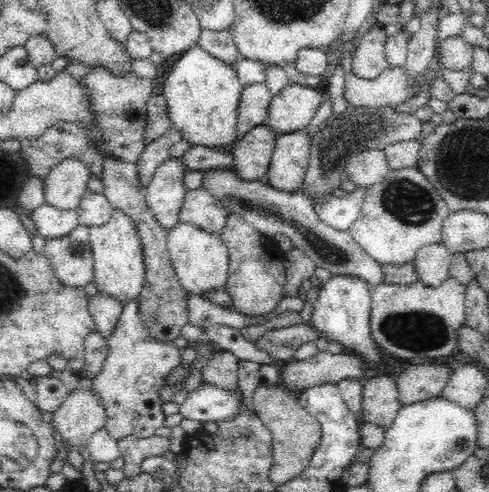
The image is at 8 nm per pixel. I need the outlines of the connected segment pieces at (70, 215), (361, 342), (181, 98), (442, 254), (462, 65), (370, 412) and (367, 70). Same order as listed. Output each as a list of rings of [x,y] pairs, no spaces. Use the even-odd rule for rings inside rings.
[[[46,200],[39,207],[31,210],[31,217],[37,232],[46,238],[65,235],[80,224],[75,209],[60,210],[50,205]]]
[[[336,273],[319,288],[318,300],[314,304],[311,328],[322,332],[328,341],[338,341],[347,352],[361,356],[368,368],[375,370],[384,362],[380,357],[380,347],[370,335],[371,290],[366,280],[360,276]]]
[[[198,44],[192,45],[175,60],[163,87],[169,119],[172,126],[182,129],[185,140],[192,146],[204,144],[231,152],[236,142],[237,112],[244,90],[232,63],[212,56]]]
[[[442,242],[424,245],[419,248],[413,263],[414,267],[416,267],[418,280],[426,285],[435,287],[451,277],[449,271],[451,252]]]
[[[460,35],[450,36],[436,45],[435,55],[441,66],[458,72],[468,70],[473,61],[472,45]]]
[[[382,374],[363,381],[361,422],[372,421],[377,426],[390,428],[403,405],[400,403],[396,378]]]
[[[378,25],[380,27],[374,27],[370,33],[362,35],[353,54],[351,70],[358,78],[376,80],[387,68],[384,25]]]

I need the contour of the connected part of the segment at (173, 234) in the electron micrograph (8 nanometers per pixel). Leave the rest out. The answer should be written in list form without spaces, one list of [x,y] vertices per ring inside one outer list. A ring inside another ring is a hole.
[[[180,221],[167,232],[167,251],[182,287],[202,296],[208,289],[222,288],[228,280],[228,245],[220,234],[208,232],[196,224]]]

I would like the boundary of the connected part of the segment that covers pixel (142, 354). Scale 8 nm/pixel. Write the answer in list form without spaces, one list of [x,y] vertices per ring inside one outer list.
[[[139,296],[123,304],[123,312],[114,332],[107,339],[109,356],[101,368],[101,372],[92,378],[92,389],[102,398],[106,407],[106,422],[104,427],[108,433],[117,440],[134,435],[137,438],[148,438],[155,435],[156,430],[164,427],[165,414],[163,401],[158,395],[161,386],[167,384],[168,378],[175,369],[181,366],[182,350],[173,341],[153,336],[149,327],[141,320]]]

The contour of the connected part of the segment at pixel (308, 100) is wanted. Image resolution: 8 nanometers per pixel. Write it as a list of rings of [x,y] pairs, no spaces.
[[[288,84],[280,95],[271,99],[265,124],[278,136],[306,128],[322,104],[321,99],[318,87]]]

